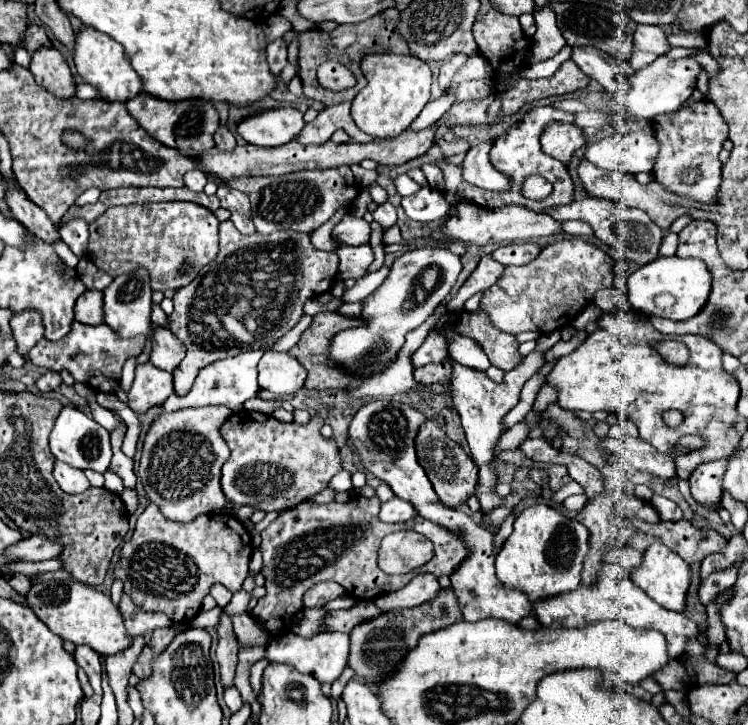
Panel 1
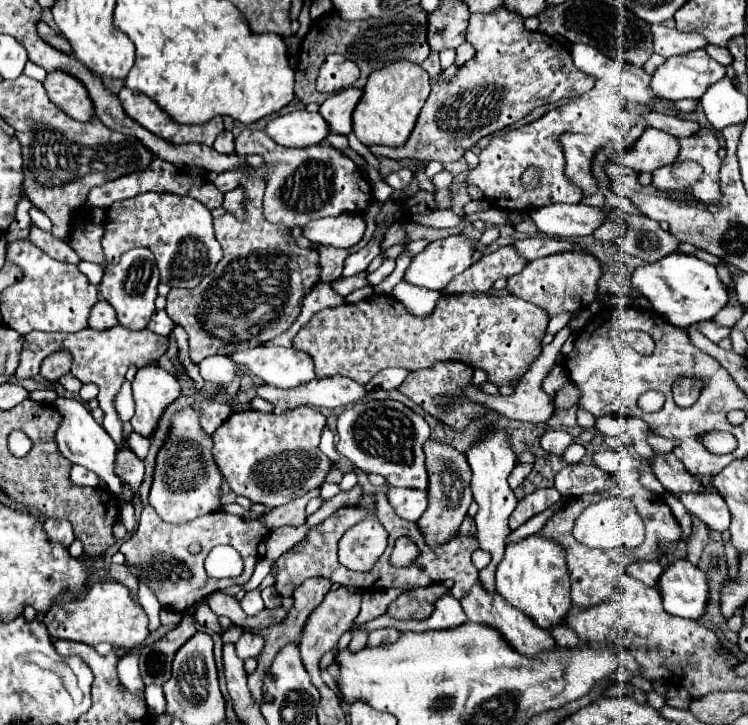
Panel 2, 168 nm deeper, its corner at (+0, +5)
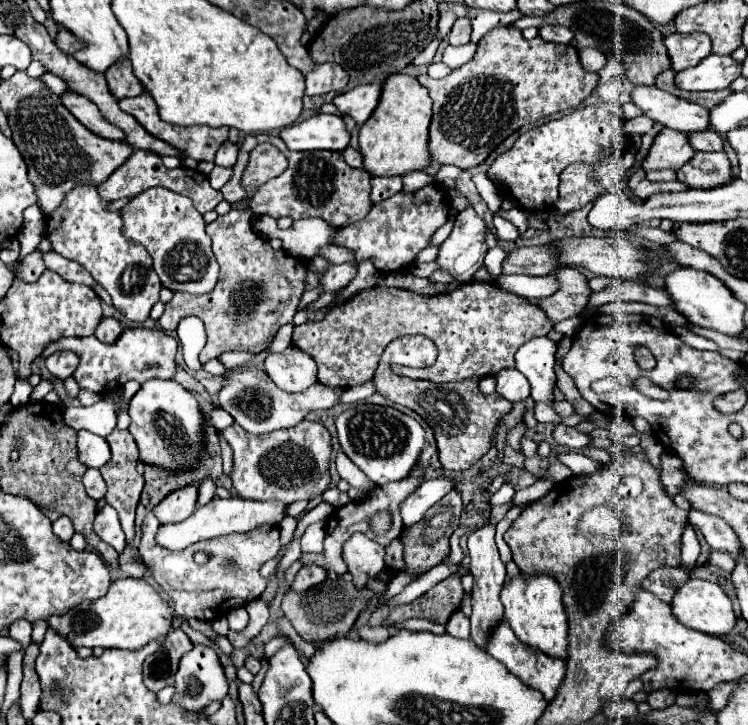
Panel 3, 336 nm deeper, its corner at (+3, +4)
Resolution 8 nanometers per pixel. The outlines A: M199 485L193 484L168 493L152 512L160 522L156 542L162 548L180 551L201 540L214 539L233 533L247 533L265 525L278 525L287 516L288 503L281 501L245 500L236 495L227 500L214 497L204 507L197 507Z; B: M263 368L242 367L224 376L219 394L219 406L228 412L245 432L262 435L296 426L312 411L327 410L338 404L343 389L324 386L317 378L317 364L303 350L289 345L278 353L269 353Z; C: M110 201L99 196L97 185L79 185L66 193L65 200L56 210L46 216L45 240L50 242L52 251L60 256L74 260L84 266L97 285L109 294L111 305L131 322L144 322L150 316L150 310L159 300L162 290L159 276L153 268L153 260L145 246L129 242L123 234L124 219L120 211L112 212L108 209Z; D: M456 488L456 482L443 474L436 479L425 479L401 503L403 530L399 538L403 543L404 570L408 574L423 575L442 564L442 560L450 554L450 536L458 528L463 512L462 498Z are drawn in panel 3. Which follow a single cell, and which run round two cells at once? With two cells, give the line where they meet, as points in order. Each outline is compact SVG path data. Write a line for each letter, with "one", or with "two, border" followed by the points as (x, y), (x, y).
A: two, border (197, 507), (188, 517), (181, 521), (163, 523), (161, 525)
B: two, border (263, 368), (264, 372), (285, 391), (303, 391), (317, 381)
C: one
D: two, border (455, 489), (451, 489), (446, 493), (413, 524), (403, 527)

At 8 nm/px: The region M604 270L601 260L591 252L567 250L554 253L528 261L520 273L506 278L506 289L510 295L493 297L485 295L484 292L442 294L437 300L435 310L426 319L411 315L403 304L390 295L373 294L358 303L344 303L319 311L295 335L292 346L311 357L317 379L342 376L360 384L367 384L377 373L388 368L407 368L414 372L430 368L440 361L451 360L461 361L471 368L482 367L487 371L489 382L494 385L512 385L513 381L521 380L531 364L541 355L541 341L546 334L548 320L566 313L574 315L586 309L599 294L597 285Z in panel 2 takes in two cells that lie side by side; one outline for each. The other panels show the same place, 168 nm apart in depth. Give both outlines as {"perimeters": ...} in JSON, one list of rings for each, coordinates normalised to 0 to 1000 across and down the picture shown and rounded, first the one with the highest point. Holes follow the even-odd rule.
{"perimeters":[[[[771,345],[741,349],[723,357],[706,360],[705,367],[684,382],[676,383],[676,399],[683,408],[695,410],[701,415],[715,421],[738,439],[746,434],[765,432],[783,426],[799,404],[799,388],[809,370],[802,357],[790,348]]],[[[647,403],[591,406],[576,436],[559,440],[527,410],[499,406],[479,418],[460,418],[426,429],[394,462],[390,477],[416,492],[424,523],[457,519],[481,530],[491,530],[504,514],[519,508],[544,508],[553,513],[575,508],[588,498],[603,497],[616,498],[630,508],[644,506],[651,512],[654,527],[675,532],[697,524],[707,512],[710,502],[723,490],[723,470],[730,461],[733,441],[733,434],[726,426],[683,407],[659,410],[648,407]]]]}

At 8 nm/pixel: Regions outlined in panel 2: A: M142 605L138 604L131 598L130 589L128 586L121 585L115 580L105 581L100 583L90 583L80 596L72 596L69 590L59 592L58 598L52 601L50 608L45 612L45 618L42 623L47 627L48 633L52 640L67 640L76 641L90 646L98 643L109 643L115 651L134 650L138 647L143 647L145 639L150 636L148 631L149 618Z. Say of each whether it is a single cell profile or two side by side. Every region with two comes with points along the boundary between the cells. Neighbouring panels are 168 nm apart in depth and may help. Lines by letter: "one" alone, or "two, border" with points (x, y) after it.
A: one

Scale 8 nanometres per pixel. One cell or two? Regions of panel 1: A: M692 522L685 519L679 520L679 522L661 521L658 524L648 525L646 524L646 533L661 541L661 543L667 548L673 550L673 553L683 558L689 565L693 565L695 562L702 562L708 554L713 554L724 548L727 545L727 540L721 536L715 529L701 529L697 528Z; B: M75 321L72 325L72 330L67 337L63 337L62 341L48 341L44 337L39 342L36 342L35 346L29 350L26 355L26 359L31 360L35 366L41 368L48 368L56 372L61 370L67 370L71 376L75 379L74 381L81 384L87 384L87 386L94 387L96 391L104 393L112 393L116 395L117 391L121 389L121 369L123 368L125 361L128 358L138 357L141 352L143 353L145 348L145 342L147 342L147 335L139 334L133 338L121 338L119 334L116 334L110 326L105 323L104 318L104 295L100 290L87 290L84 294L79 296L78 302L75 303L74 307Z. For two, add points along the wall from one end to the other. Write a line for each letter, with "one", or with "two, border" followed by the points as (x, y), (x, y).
A: one
B: two, border (75, 321), (91, 325), (103, 323)

